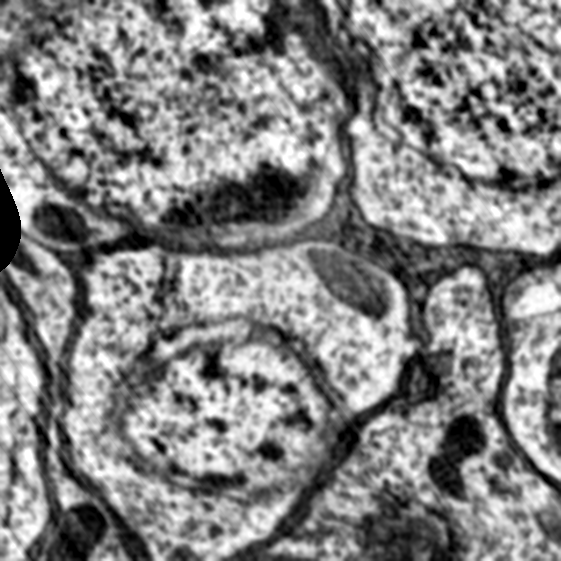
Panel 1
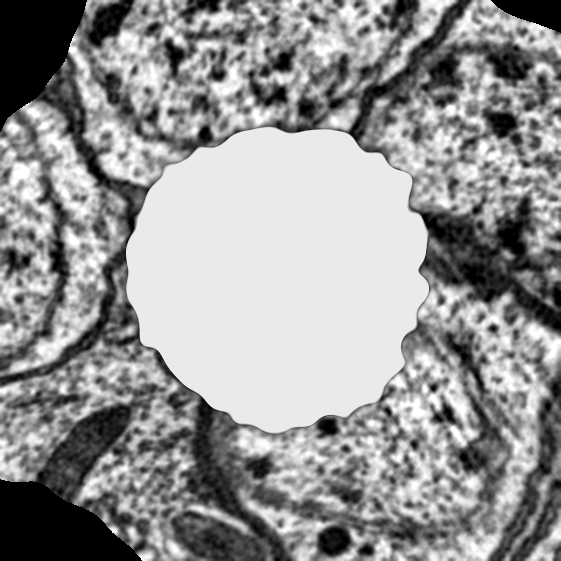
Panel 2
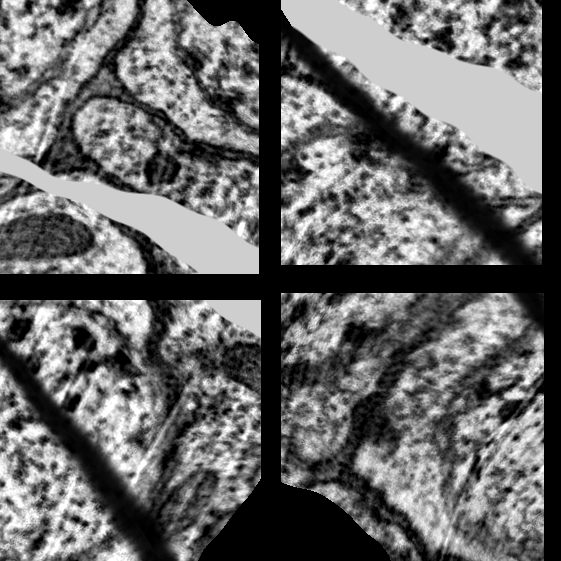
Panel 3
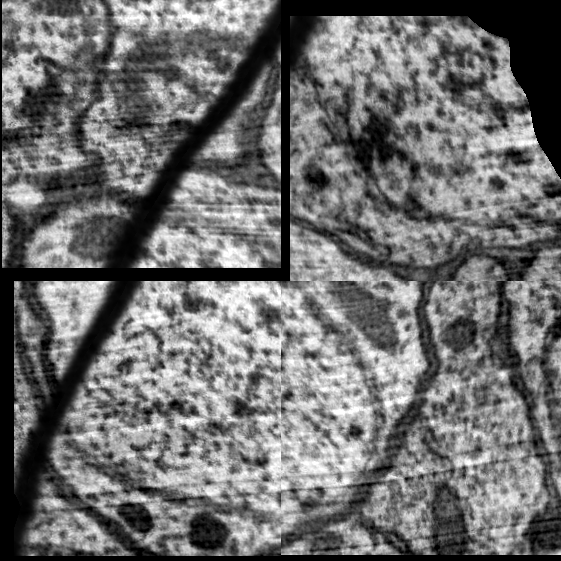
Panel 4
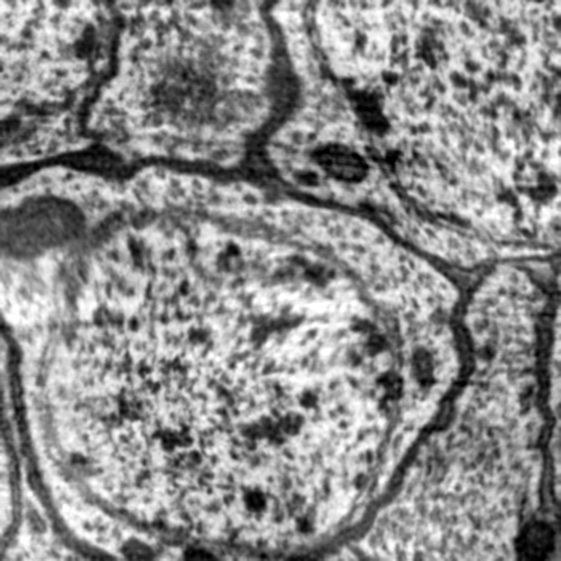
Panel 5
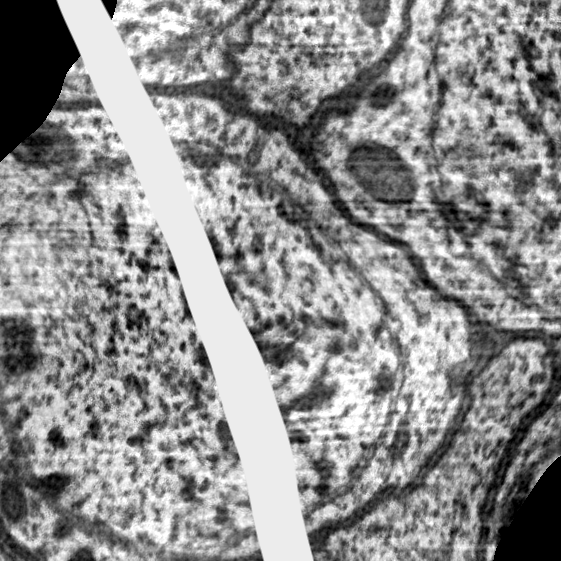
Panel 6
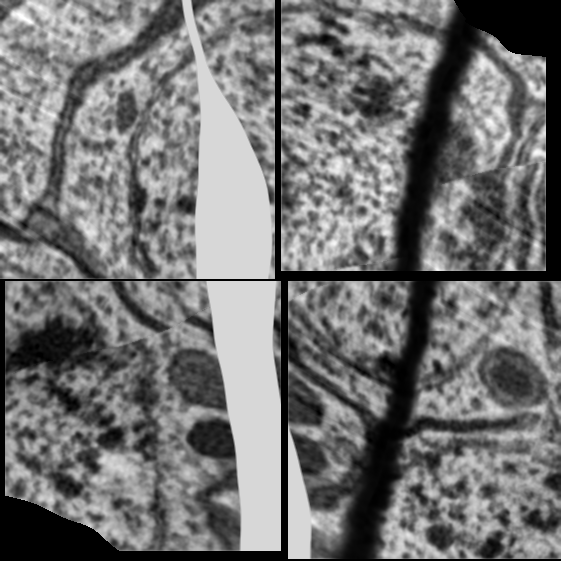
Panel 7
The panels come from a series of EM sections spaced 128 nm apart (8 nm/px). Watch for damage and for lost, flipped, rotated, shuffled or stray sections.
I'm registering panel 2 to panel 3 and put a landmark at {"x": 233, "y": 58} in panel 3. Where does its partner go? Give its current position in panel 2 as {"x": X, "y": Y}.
{"x": 8, "y": 236}

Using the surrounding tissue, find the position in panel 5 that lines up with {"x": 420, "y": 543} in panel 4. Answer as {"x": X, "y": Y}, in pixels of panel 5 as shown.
{"x": 404, "y": 560}

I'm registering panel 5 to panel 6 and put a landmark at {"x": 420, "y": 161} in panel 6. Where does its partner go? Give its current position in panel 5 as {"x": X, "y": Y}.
{"x": 356, "y": 136}

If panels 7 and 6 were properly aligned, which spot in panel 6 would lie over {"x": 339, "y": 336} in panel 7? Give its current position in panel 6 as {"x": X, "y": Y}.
{"x": 301, "y": 217}

